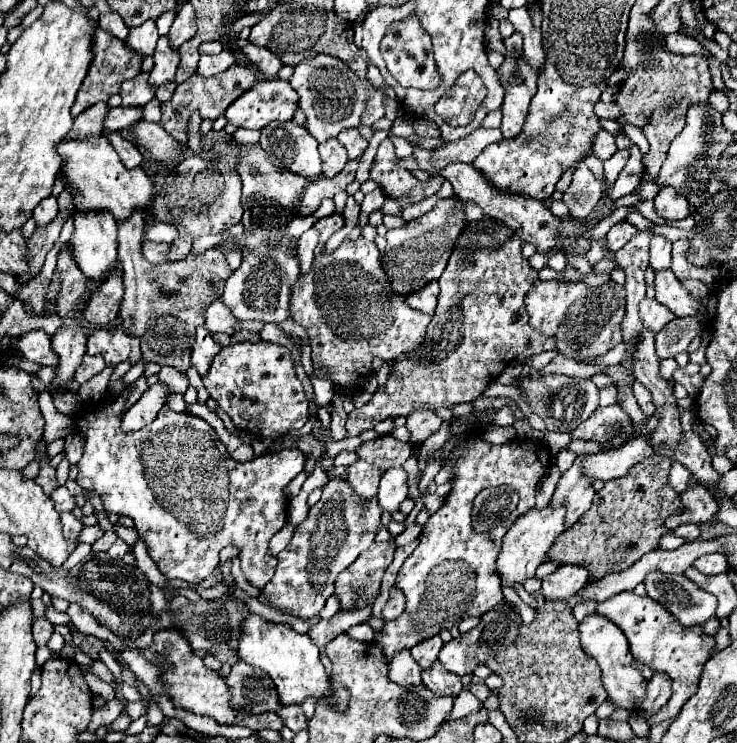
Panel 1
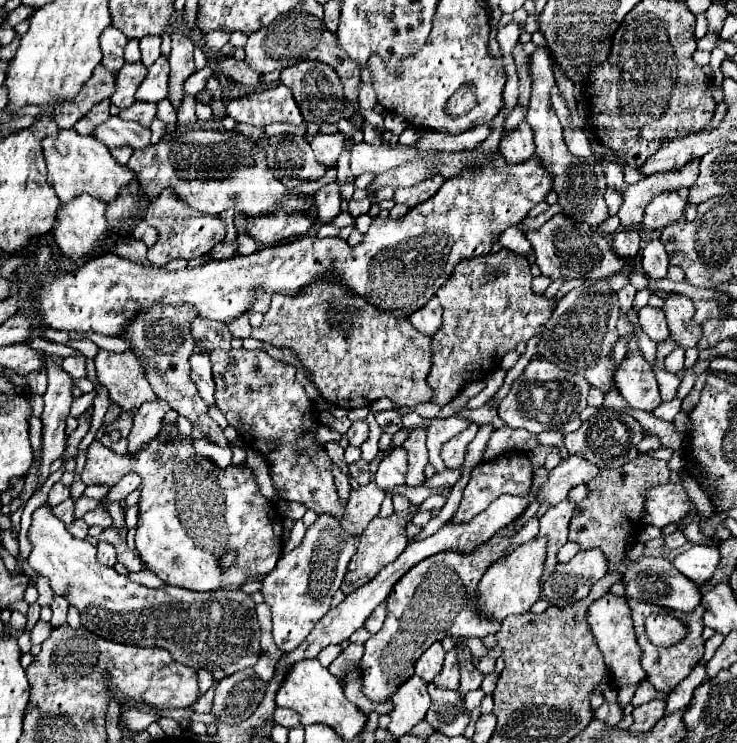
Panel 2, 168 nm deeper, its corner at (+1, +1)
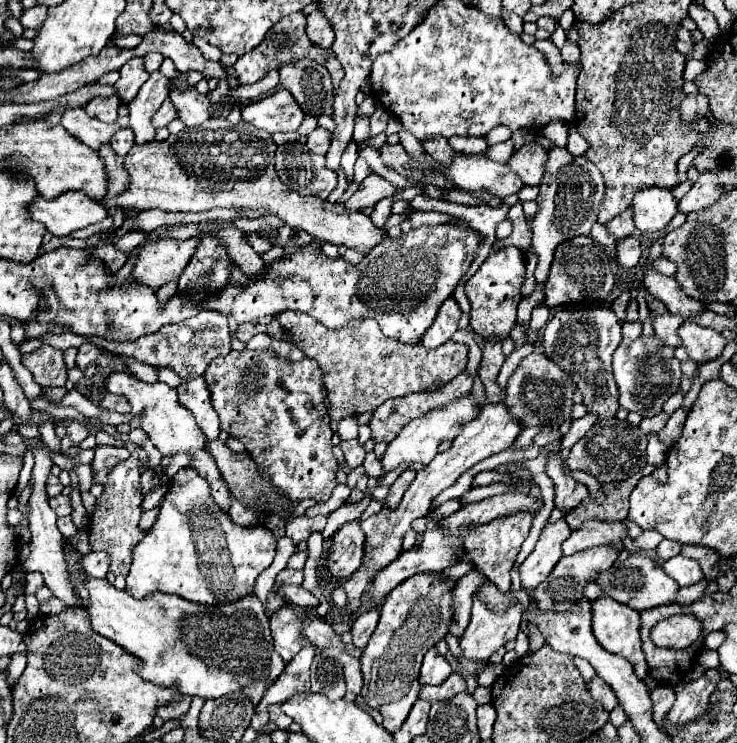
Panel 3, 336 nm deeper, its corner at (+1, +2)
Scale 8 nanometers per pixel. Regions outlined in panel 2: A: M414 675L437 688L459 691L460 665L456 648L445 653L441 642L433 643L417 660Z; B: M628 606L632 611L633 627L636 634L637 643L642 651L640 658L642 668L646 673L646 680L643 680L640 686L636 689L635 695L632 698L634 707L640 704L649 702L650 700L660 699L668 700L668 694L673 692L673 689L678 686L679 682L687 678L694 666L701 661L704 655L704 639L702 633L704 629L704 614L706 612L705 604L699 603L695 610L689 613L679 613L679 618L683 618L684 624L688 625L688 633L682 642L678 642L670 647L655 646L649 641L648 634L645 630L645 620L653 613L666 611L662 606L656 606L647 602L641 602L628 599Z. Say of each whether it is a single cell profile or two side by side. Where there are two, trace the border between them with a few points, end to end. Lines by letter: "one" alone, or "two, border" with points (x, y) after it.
A: two, border (446, 653), (440, 671), (432, 682)
B: two, border (646, 679), (659, 692), (667, 695)

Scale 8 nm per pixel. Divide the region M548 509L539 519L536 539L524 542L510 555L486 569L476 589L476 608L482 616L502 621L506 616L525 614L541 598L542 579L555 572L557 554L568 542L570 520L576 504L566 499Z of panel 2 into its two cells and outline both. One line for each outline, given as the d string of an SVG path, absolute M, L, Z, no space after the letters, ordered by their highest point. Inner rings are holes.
M566 499L548 509L539 519L539 534L536 536L536 538L541 537L546 540L543 578L555 572L558 563L557 554L568 542L570 520L573 511L576 511L576 504Z
M539 537L519 545L510 555L486 569L476 589L476 608L482 616L502 621L506 616L530 612L531 606L541 598L545 560L546 540Z

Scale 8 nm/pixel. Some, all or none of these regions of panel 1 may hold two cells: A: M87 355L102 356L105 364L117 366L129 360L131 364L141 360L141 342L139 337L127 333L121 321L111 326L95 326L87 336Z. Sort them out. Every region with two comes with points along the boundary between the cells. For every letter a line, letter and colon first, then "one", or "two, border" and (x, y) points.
A: one

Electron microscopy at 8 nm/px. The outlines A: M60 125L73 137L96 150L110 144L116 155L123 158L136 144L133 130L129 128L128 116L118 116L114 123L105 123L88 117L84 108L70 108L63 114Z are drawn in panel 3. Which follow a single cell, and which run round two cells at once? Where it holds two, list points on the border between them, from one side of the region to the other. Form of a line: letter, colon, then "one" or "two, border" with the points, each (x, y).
A: two, border (128, 128), (120, 128), (112, 136), (110, 143)

